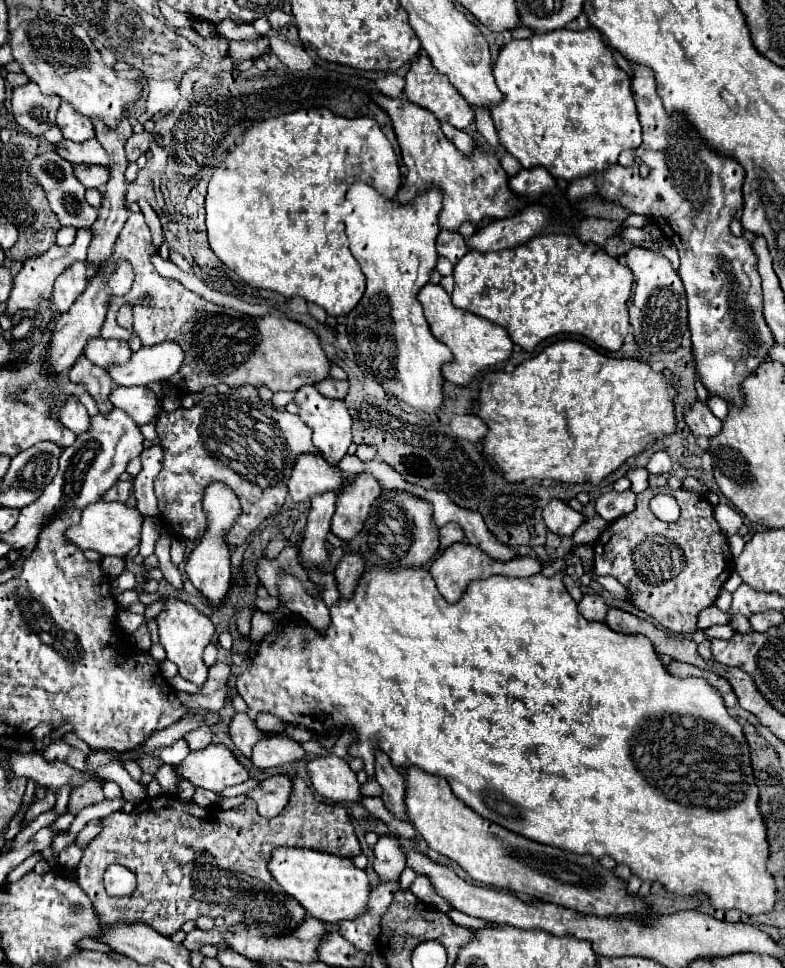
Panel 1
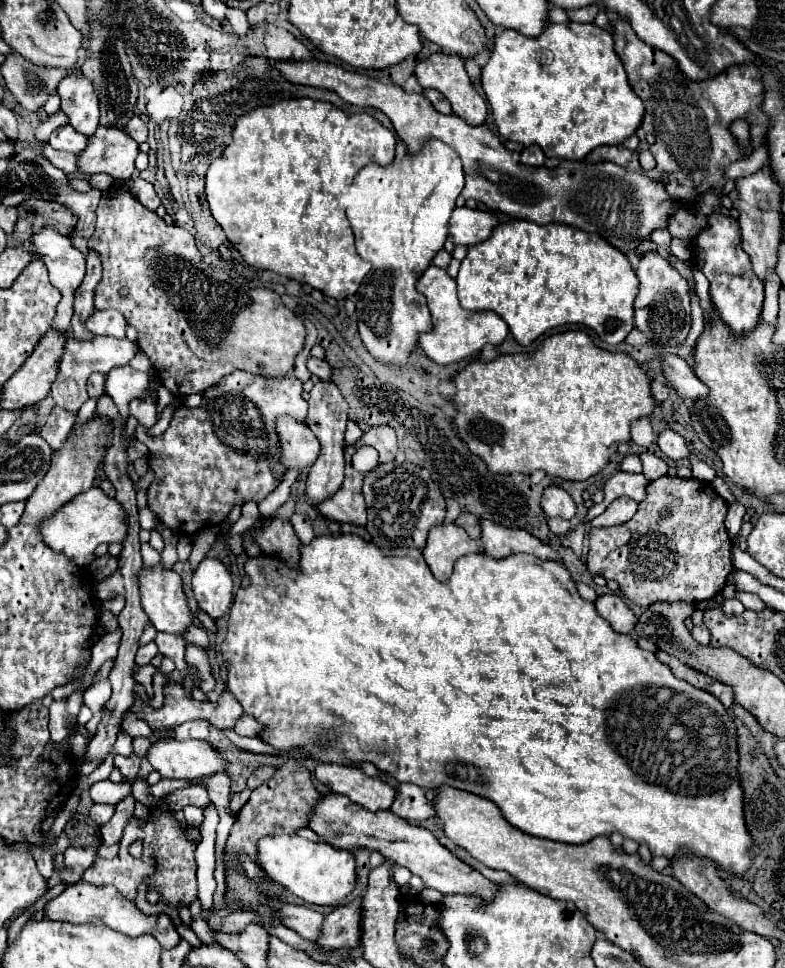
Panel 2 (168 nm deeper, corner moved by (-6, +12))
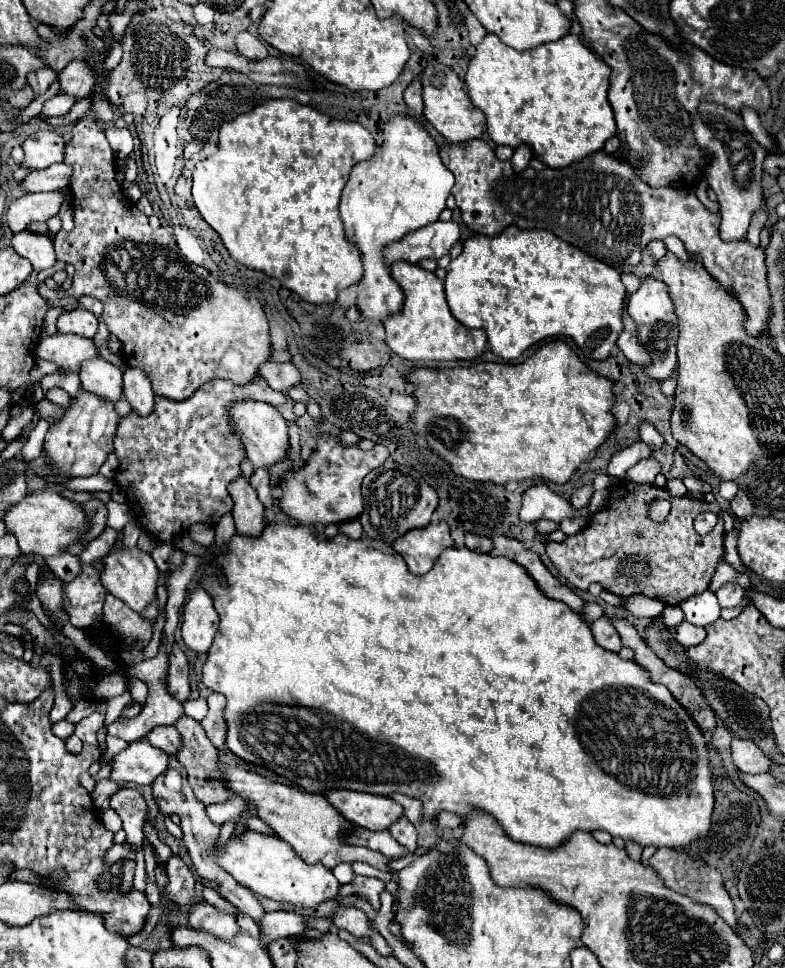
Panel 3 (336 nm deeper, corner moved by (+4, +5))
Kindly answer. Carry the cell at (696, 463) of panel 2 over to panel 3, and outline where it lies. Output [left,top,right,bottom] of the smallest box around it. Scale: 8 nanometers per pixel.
[638,422,664,450]

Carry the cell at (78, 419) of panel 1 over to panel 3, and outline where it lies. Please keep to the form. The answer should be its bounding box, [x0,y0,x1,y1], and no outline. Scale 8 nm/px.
[36,334,98,370]

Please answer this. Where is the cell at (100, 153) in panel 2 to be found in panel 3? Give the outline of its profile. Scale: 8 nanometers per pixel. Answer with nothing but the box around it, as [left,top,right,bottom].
[20,162,72,194]

